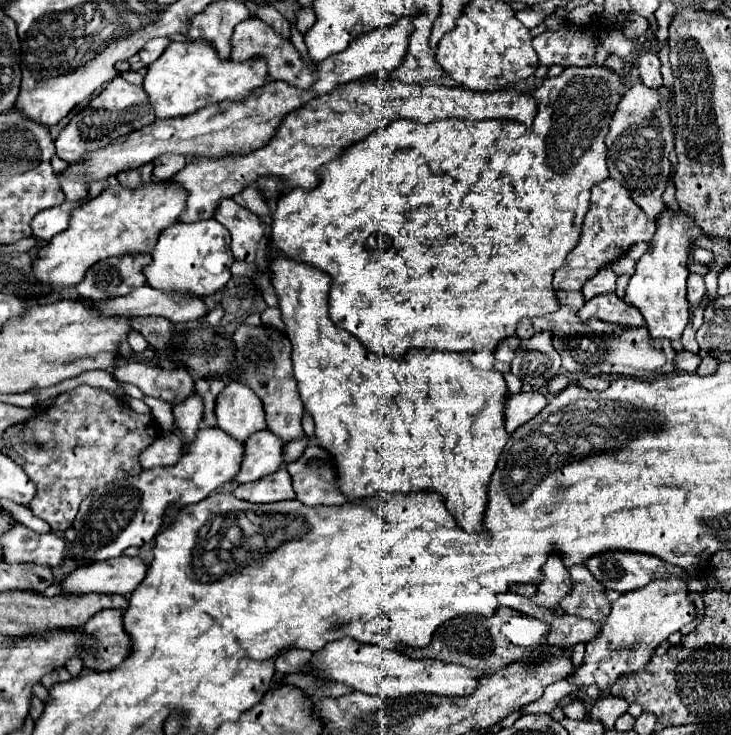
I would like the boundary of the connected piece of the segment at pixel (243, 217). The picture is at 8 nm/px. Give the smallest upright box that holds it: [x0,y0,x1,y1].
[215,199,267,263]

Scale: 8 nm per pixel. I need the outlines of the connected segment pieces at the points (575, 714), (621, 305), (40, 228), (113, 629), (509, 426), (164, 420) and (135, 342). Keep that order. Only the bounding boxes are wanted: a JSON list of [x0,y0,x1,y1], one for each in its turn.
[[563,701,587,719],[579,293,643,327],[31,197,91,241],[85,609,131,671],[505,391,547,433],[143,397,173,431],[128,330,148,353]]

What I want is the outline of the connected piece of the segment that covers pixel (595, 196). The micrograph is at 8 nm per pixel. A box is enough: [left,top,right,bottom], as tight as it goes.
[555,179,655,291]

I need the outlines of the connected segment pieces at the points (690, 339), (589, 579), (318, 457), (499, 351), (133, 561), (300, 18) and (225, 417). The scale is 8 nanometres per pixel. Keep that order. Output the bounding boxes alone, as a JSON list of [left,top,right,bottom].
[[681,325,699,353],[559,565,611,621],[287,445,349,505],[495,335,519,363],[59,557,147,595],[295,7,315,33],[215,383,265,441]]

